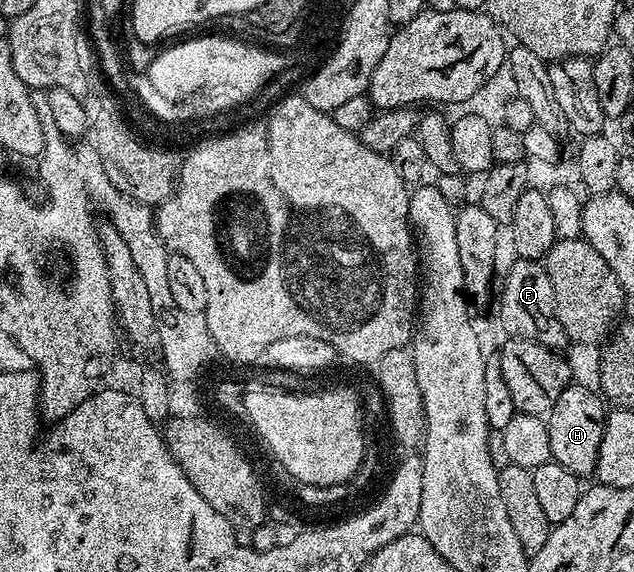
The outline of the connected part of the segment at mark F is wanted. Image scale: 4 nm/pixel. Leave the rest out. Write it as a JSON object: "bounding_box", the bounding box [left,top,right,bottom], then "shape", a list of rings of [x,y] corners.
{"bounding_box":[497,258,568,351],"shape":[[[518,258],[510,266],[506,279],[502,282],[502,295],[497,295],[498,322],[502,325],[503,335],[512,338],[527,338],[533,342],[539,342],[549,350],[561,351],[562,345],[567,345],[568,339],[560,320],[556,316],[556,296],[552,292],[552,280],[548,280],[548,272],[541,261],[533,258]]]}

